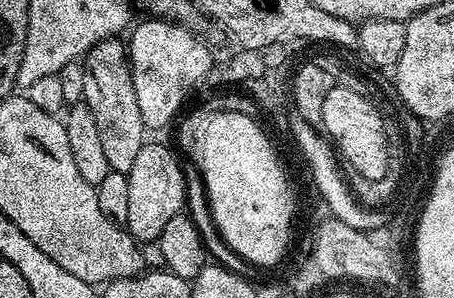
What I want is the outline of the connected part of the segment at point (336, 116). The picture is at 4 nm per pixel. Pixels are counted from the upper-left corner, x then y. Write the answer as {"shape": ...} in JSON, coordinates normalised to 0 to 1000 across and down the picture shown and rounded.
{"shape":[[[736,282],[714,336],[705,430],[738,490],[749,537],[791,574],[800,601],[844,601],[844,587],[852,587],[855,466],[846,440],[841,369],[819,336],[789,309],[769,305],[764,292]]]}

